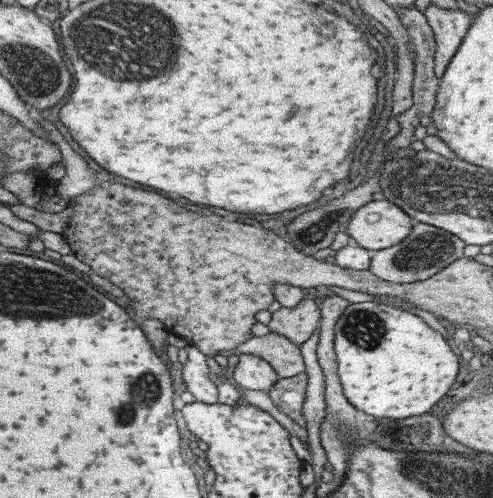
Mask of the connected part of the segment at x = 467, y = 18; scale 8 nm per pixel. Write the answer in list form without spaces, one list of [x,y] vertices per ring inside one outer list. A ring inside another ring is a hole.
[[[431,1],[423,10],[422,15],[431,27],[434,36],[436,44],[433,59],[434,75],[439,78],[443,74],[449,59],[461,44],[473,17],[460,9],[439,8]]]

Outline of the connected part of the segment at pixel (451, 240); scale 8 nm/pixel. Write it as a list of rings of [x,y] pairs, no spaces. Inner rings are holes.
[[[412,222],[410,233],[401,242],[371,253],[370,272],[385,283],[413,283],[437,274],[455,260],[463,257],[466,244],[455,235],[428,224]]]

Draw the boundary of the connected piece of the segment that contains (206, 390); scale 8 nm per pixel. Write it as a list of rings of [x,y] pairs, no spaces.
[[[187,343],[184,350],[187,352],[187,359],[182,364],[181,378],[186,392],[191,394],[197,402],[217,403],[217,387],[210,379],[209,369],[206,365],[207,357],[190,343]]]

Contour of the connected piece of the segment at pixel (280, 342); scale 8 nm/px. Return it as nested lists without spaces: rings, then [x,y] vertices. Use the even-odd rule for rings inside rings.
[[[269,332],[265,336],[251,336],[231,350],[219,350],[213,355],[227,358],[229,355],[252,354],[268,362],[279,379],[304,372],[300,347],[287,338]]]

